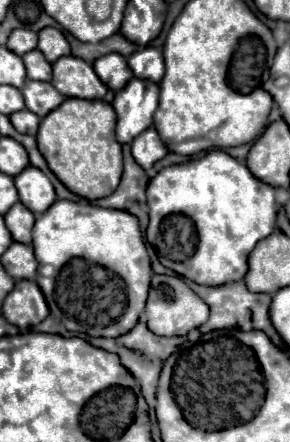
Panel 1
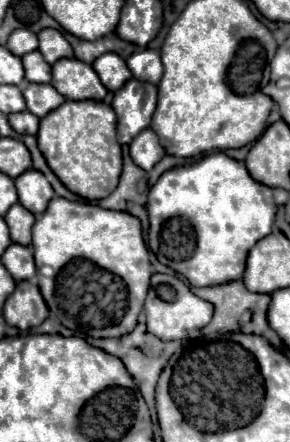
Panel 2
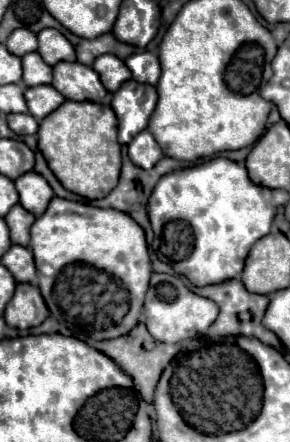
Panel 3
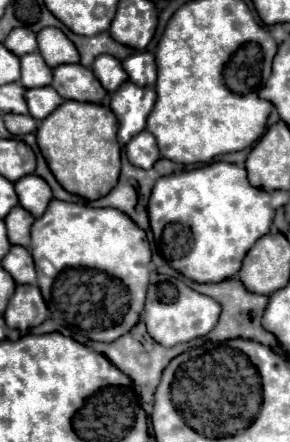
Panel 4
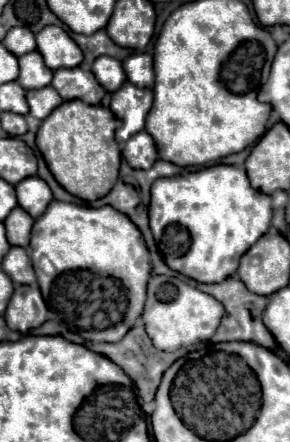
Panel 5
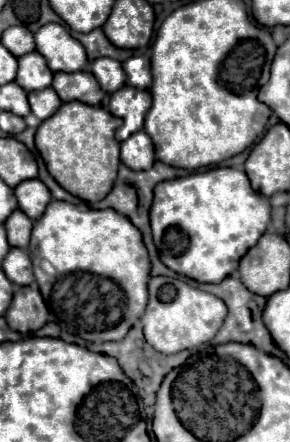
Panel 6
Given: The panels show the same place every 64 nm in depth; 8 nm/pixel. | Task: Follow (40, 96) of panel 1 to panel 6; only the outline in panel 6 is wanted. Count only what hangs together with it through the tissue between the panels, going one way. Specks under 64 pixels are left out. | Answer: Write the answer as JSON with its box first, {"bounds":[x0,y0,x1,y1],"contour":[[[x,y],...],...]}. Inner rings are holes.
{"bounds":[28,88,62,120],"contour":[[[52,88],[30,92],[28,102],[30,102],[32,114],[36,114],[40,120],[46,120],[48,116],[52,116],[62,104],[62,100],[56,96],[56,92]]]}

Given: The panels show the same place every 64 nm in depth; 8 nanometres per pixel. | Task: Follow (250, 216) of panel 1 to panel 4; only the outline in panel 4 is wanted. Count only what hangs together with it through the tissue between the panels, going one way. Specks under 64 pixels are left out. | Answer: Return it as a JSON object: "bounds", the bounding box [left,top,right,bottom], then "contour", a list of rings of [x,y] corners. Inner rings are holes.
{"bounds":[148,162,274,282],"contour":[[[212,162],[156,180],[148,202],[150,228],[154,238],[160,240],[162,256],[170,268],[194,282],[222,282],[238,274],[246,252],[270,230],[274,216],[270,200],[268,192],[248,184],[246,168],[228,162]],[[168,224],[176,224],[178,228],[166,228]],[[158,232],[162,234],[158,236]]]}

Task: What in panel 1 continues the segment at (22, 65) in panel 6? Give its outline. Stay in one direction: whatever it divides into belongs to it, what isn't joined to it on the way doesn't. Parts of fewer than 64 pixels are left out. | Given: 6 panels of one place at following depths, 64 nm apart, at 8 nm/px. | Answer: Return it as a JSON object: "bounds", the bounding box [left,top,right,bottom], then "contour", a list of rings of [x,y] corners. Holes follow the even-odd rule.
{"bounds":[22,50,52,82],"contour":[[[32,50],[32,52],[24,54],[22,60],[24,60],[24,66],[26,66],[26,72],[28,72],[30,80],[50,82],[52,66],[50,66],[50,62],[44,58],[44,54],[40,50]]]}

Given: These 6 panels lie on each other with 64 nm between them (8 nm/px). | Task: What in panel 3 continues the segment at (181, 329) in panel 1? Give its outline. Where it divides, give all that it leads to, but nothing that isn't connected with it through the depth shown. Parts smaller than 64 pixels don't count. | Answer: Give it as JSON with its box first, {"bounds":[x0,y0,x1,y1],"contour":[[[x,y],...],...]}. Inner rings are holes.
{"bounds":[144,272,218,344],"contour":[[[154,272],[150,278],[150,290],[148,290],[146,302],[144,302],[144,314],[146,314],[148,332],[158,342],[176,344],[176,342],[204,334],[216,320],[218,306],[216,306],[216,302],[188,290],[186,284],[178,276]]]}

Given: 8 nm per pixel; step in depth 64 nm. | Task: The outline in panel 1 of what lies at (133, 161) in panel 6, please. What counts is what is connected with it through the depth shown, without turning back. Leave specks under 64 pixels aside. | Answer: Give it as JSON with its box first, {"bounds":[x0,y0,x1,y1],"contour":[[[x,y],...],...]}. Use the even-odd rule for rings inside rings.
{"bounds":[132,128,166,168],"contour":[[[154,128],[144,130],[140,136],[136,136],[136,140],[132,142],[132,156],[134,160],[144,168],[152,168],[154,162],[162,160],[166,156],[166,146],[162,144],[158,132]]]}

